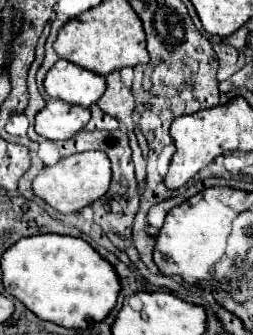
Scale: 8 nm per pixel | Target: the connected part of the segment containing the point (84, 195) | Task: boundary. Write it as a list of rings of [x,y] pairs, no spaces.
[[[85,151],[63,157],[51,167],[43,167],[41,173],[33,179],[33,193],[59,213],[75,213],[91,205],[101,195],[105,195],[109,183],[111,183],[111,163],[105,157],[105,153]]]

